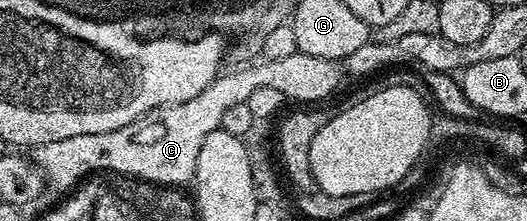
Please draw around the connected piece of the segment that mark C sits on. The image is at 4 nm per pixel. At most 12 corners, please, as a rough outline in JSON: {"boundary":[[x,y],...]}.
{"boundary":[[301,53],[220,73],[113,132],[34,147],[62,192],[94,170],[182,187],[257,88],[319,104],[340,63]]}

